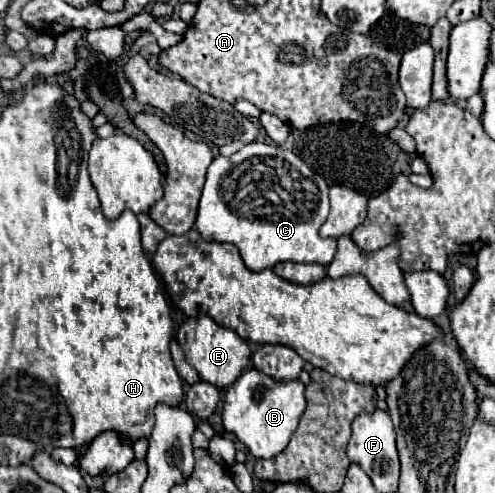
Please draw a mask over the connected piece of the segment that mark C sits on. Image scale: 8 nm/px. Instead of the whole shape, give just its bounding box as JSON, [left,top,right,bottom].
[195,142,337,272]

